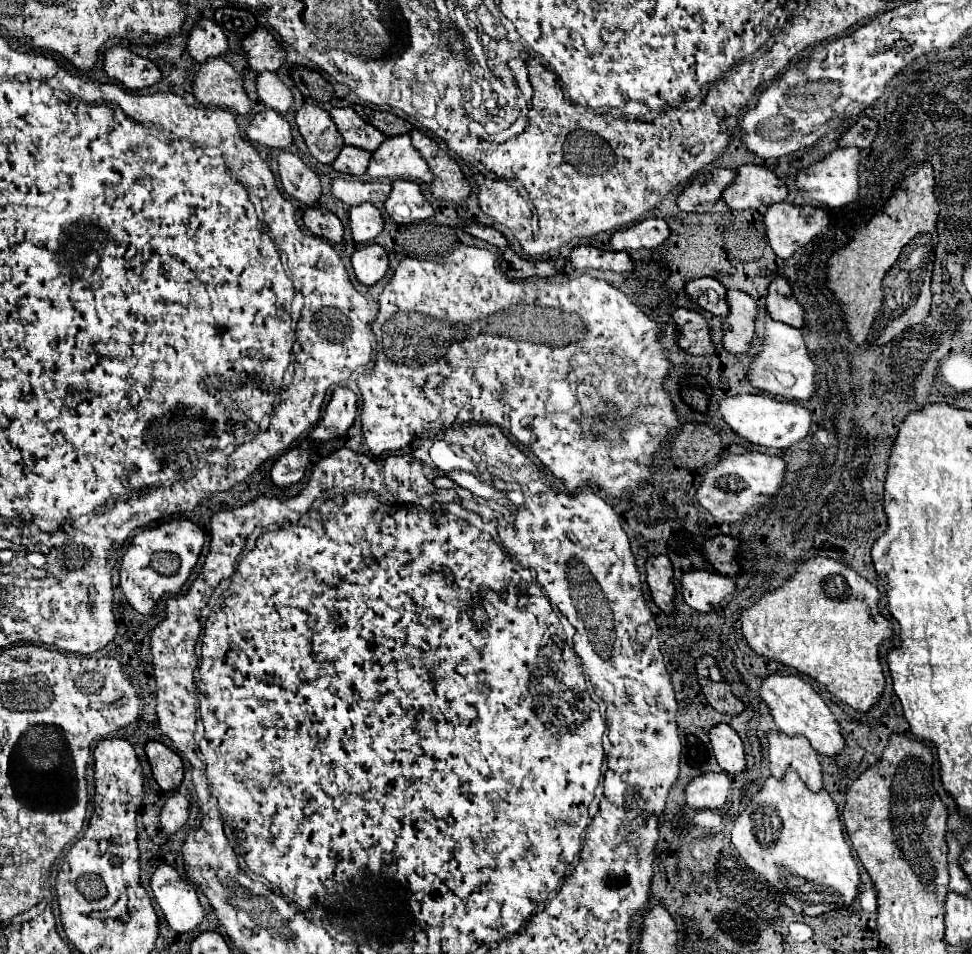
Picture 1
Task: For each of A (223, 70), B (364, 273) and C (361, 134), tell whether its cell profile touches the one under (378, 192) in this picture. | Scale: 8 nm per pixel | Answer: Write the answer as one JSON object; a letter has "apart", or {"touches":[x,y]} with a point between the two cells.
{"A":"apart","B":"apart","C":"apart"}

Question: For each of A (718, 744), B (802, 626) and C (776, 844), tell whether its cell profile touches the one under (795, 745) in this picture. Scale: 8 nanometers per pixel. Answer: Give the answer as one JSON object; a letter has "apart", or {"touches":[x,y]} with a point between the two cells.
{"A":"apart","B":"apart","C":{"touches":[799,777]}}

